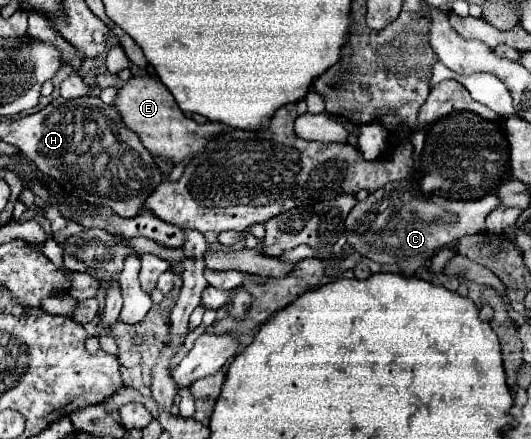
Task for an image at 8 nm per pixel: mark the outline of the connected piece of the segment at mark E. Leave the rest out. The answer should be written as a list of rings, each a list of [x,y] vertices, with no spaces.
[[[131,78],[119,88],[113,106],[121,114],[123,126],[135,132],[151,154],[161,156],[173,164],[179,164],[189,156],[197,156],[205,144],[221,130],[221,124],[217,122],[207,122],[201,126],[187,118],[179,110],[173,94],[157,78]]]

